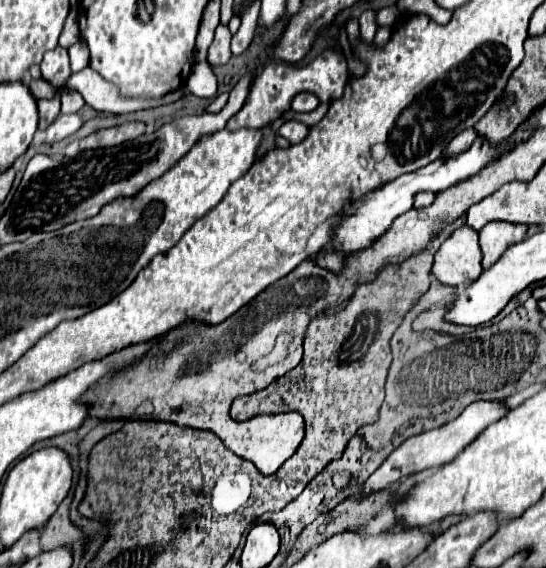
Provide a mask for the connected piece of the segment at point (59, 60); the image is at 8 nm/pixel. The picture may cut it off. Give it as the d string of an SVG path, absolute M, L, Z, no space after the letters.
M57 46L55 50L51 52L45 52L43 56L43 62L41 62L41 74L43 74L43 80L51 82L51 86L61 92L65 90L65 84L71 76L71 68L69 68L69 56L67 56L67 50Z

